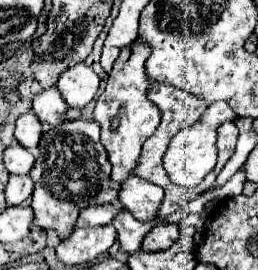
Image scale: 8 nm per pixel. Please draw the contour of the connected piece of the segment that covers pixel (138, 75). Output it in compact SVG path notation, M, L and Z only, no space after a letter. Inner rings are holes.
M138 41L124 47L108 75L106 89L98 97L96 109L94 109L94 119L102 127L102 143L112 163L112 181L116 185L124 183L124 179L134 175L134 169L138 167L138 161L140 161L144 139L152 137L152 131L156 131L156 127L160 125L160 111L156 109L154 103L146 99L146 89L148 89L148 77L144 71L146 59L148 59L148 47L142 47ZM116 113L120 113L120 127L116 133L110 133L110 119Z

